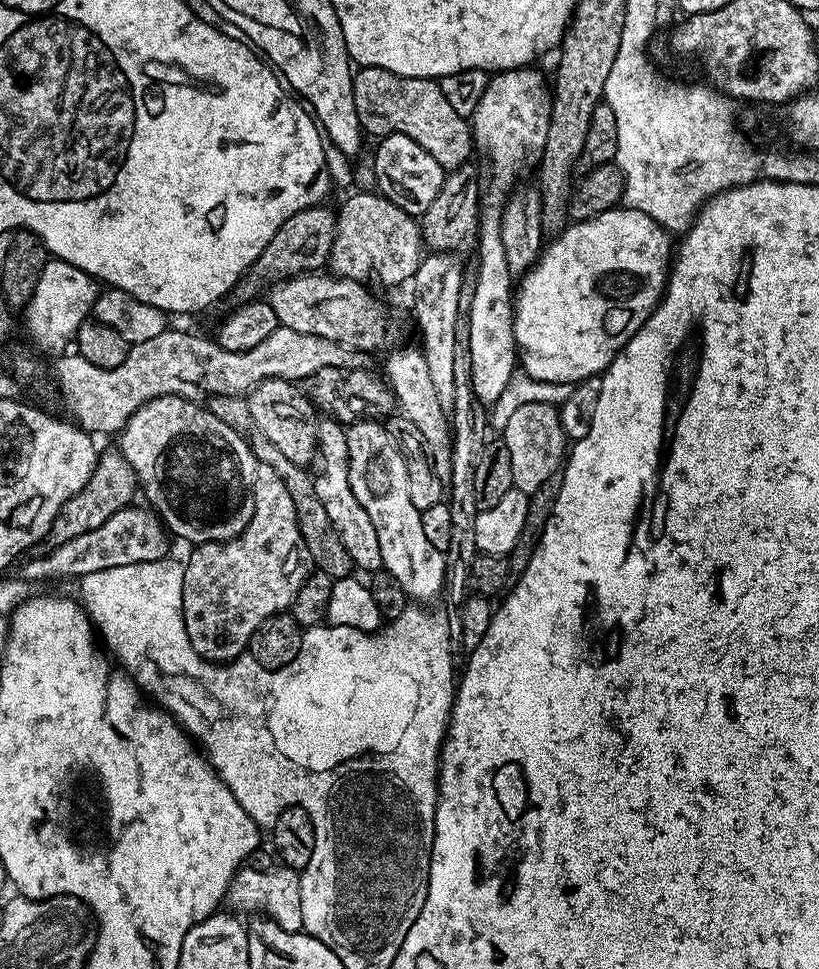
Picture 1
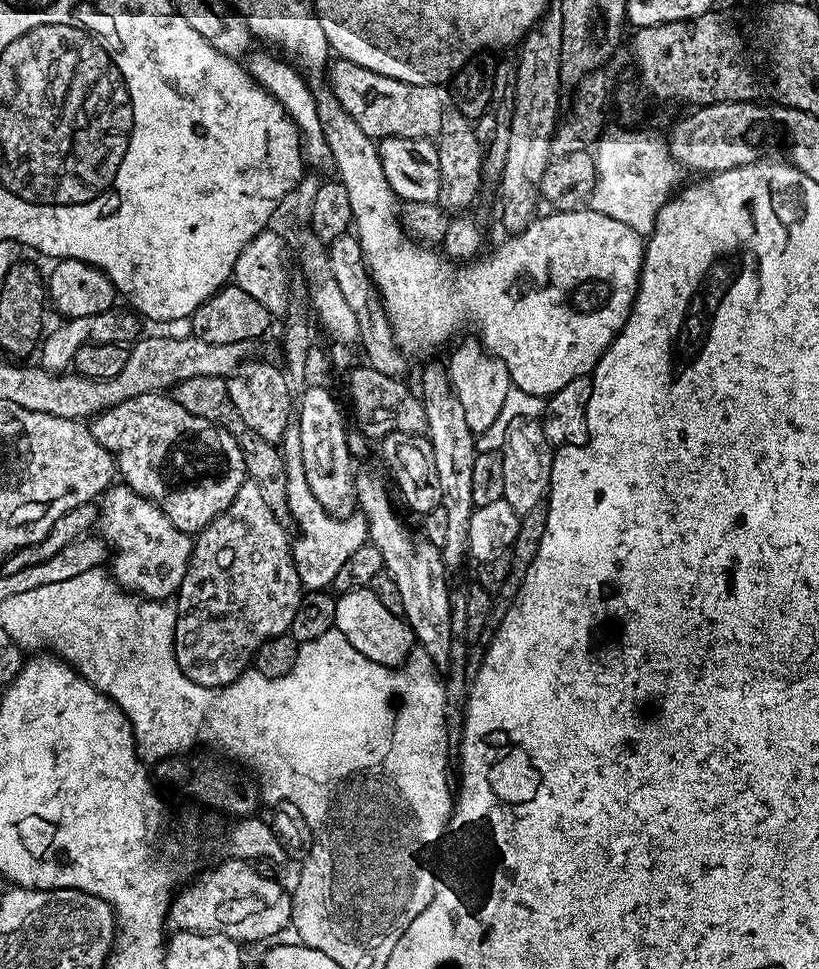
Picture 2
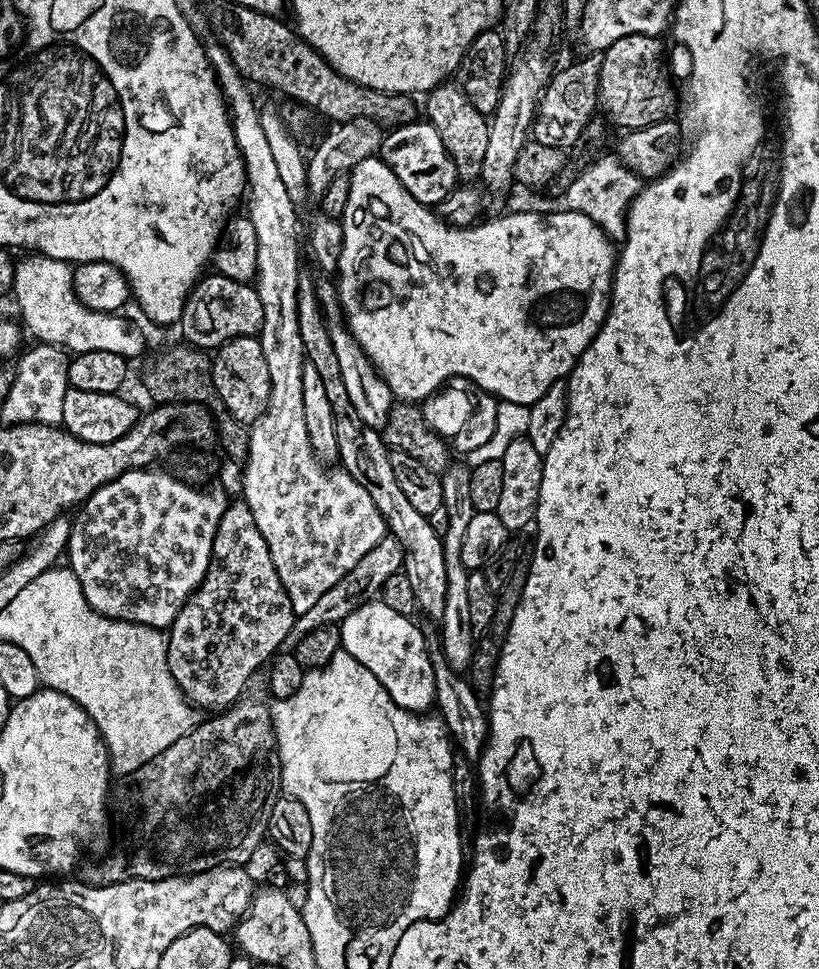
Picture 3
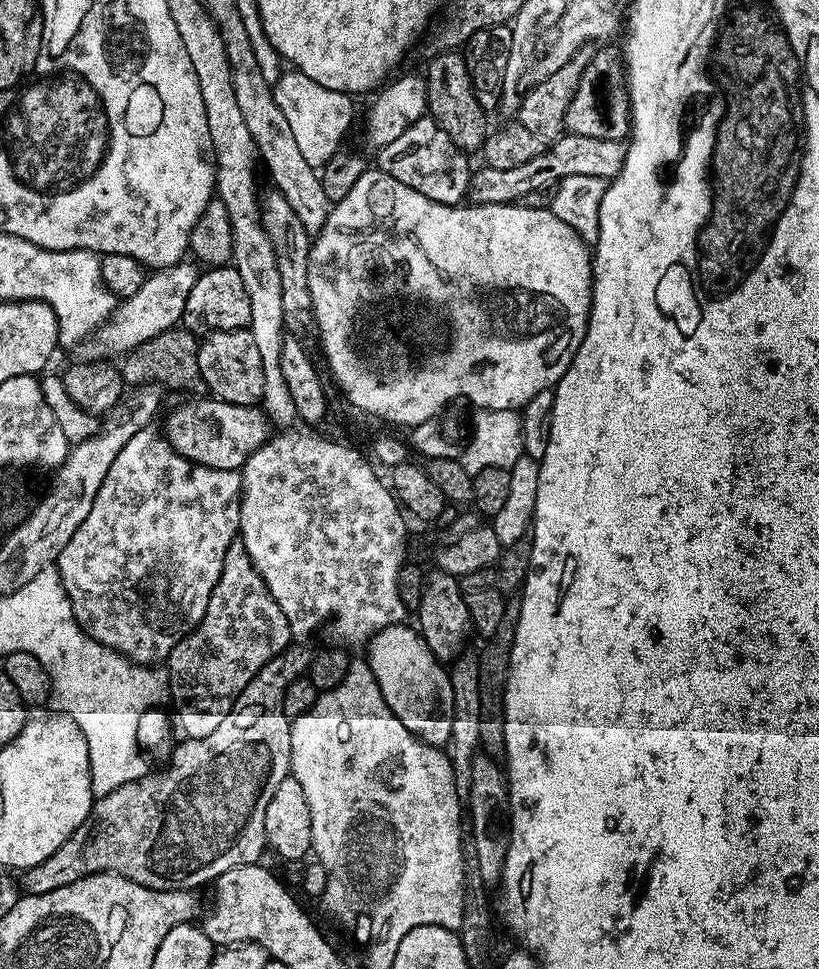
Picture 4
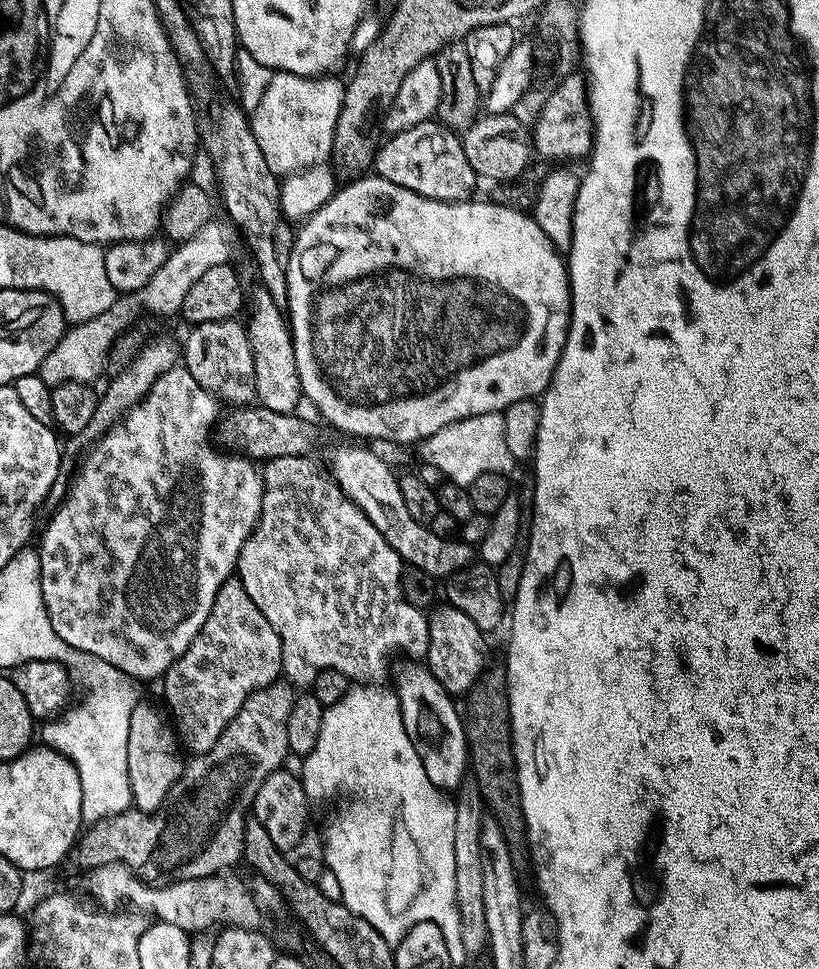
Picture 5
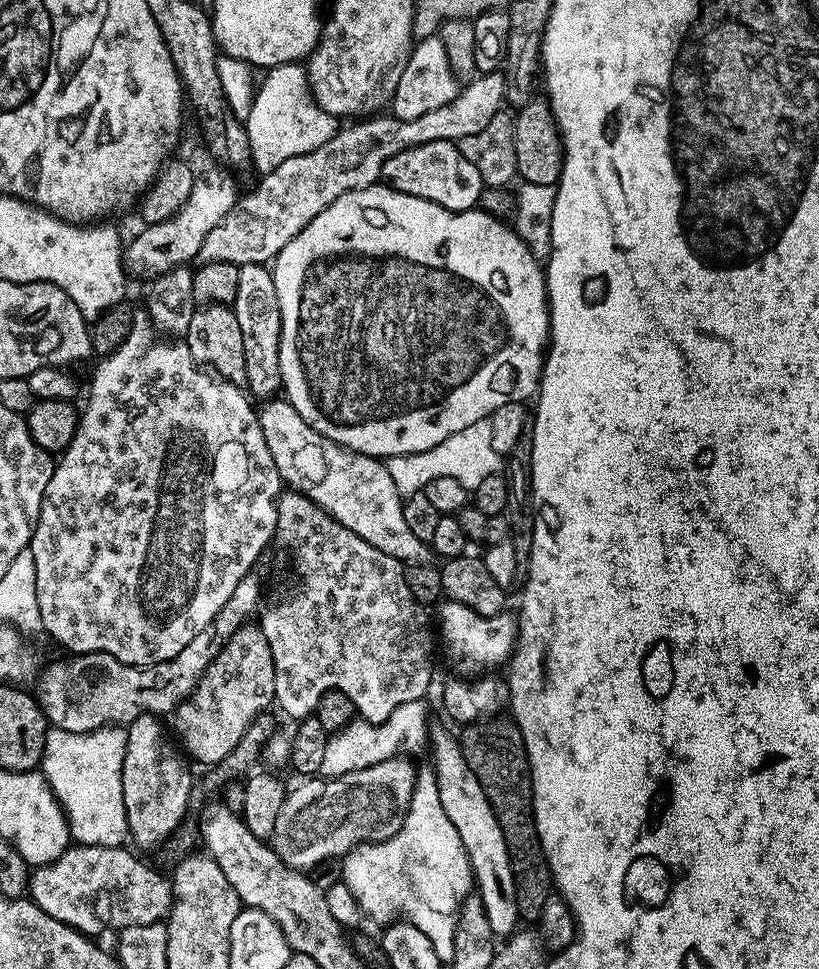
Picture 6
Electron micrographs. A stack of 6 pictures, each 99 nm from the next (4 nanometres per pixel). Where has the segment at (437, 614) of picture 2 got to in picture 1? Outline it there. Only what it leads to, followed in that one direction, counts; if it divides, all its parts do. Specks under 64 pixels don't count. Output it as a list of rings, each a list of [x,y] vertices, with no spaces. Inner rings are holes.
[[[357,420],[347,425],[346,433],[350,490],[354,490],[358,506],[362,506],[362,510],[370,514],[370,522],[374,522],[383,569],[393,575],[409,601],[420,602],[416,600],[439,597],[445,584],[444,553],[434,550],[434,546],[426,542],[421,513],[414,502],[410,502],[406,464],[395,438],[383,423],[374,420]]]

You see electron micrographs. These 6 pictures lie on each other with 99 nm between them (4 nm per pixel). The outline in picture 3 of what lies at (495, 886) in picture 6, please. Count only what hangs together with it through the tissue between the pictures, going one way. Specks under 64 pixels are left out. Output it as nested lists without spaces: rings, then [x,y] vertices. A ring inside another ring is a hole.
[[[372,598],[358,605],[345,620],[340,621],[338,627],[341,649],[358,658],[358,662],[362,662],[362,666],[382,682],[393,702],[407,712],[424,714],[436,703],[436,683],[432,652],[424,641],[423,630],[415,622],[411,616],[390,610],[381,599]]]

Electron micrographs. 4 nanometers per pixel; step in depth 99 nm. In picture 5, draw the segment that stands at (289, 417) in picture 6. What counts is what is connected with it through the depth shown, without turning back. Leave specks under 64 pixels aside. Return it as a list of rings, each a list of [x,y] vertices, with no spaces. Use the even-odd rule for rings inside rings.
[[[344,442],[344,443],[348,443],[348,444],[344,444],[341,446],[341,448],[336,448],[332,452],[332,472],[330,471],[331,479],[335,480],[337,486],[339,486],[340,489],[342,489],[342,491],[345,494],[347,494],[347,496],[350,497],[357,504],[357,506],[360,507],[360,509],[362,510],[362,514],[366,514],[366,518],[370,518],[370,522],[374,522],[374,526],[378,530],[378,534],[382,534],[382,538],[386,538],[386,542],[389,544],[390,547],[392,547],[392,549],[395,550],[395,552],[397,552],[397,554],[400,556],[401,561],[403,561],[405,565],[412,565],[414,567],[418,567],[419,570],[424,570],[427,574],[430,574],[435,578],[447,578],[449,576],[454,575],[455,572],[465,571],[465,569],[467,569],[469,565],[471,565],[468,563],[471,562],[472,556],[474,560],[473,545],[468,544],[461,538],[448,539],[446,537],[439,537],[431,532],[429,525],[419,524],[418,522],[414,522],[414,518],[410,518],[410,510],[406,510],[406,502],[402,502],[402,490],[400,489],[400,482],[397,473],[395,474],[392,473],[392,470],[394,470],[393,465],[389,463],[388,460],[387,462],[384,461],[383,458],[380,457],[378,453],[371,452],[371,450],[368,449],[371,447],[360,446],[364,448],[358,448],[356,445],[354,445],[357,443],[354,442]]]

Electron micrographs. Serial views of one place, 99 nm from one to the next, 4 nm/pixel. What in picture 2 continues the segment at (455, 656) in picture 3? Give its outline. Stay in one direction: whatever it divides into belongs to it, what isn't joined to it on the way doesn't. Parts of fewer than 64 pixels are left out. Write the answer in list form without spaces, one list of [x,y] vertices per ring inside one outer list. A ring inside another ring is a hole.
[[[428,365],[420,378],[420,396],[424,401],[427,418],[427,437],[434,450],[434,464],[438,479],[441,481],[442,502],[446,513],[446,537],[441,548],[441,560],[445,569],[452,570],[461,566],[467,559],[470,518],[473,517],[475,504],[471,489],[474,458],[476,457],[476,436],[469,430],[463,413],[462,404],[453,396],[445,365]]]

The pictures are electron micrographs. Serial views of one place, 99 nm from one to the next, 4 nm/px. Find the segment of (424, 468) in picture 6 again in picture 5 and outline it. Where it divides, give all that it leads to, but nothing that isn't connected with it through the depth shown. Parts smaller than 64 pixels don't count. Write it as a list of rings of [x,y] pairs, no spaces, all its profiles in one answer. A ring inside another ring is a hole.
[[[499,412],[474,415],[448,423],[442,430],[421,441],[419,448],[423,463],[440,468],[445,477],[454,478],[455,483],[461,487],[468,487],[481,474],[509,475],[516,467],[516,461],[506,445],[504,415]]]

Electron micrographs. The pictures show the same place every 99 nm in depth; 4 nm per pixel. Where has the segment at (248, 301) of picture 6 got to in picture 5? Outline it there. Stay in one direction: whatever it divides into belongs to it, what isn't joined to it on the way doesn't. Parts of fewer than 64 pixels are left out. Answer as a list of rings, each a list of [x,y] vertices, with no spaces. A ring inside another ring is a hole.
[[[256,286],[250,292],[250,307],[247,309],[248,320],[246,327],[250,338],[250,350],[254,354],[254,386],[256,387],[256,400],[262,407],[268,407],[272,411],[295,413],[296,403],[301,403],[300,379],[298,378],[298,366],[294,362],[294,346],[292,345],[292,330],[286,319],[286,312],[281,305],[274,302],[274,298],[263,286]]]

